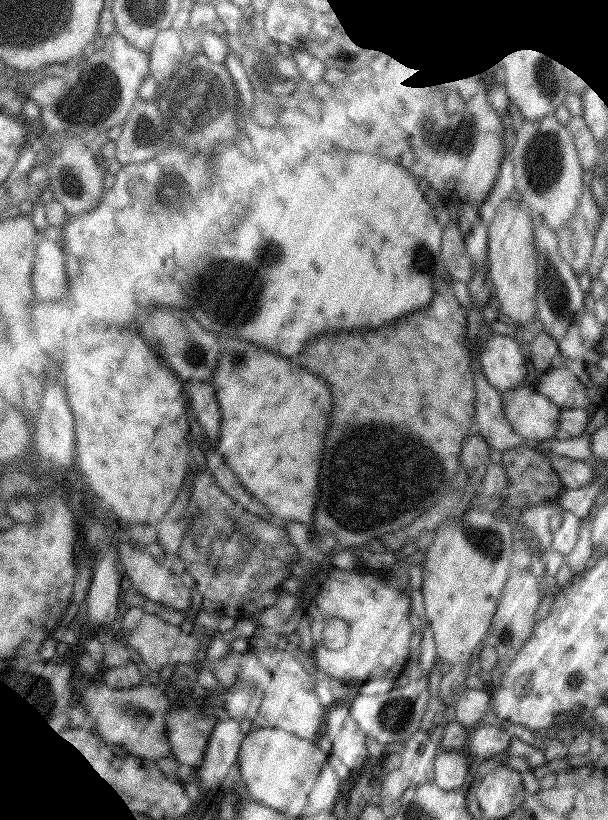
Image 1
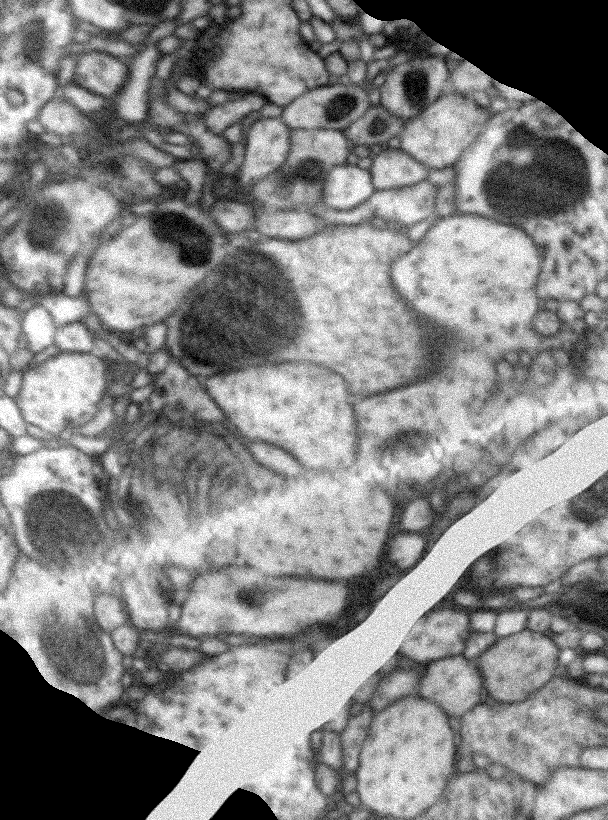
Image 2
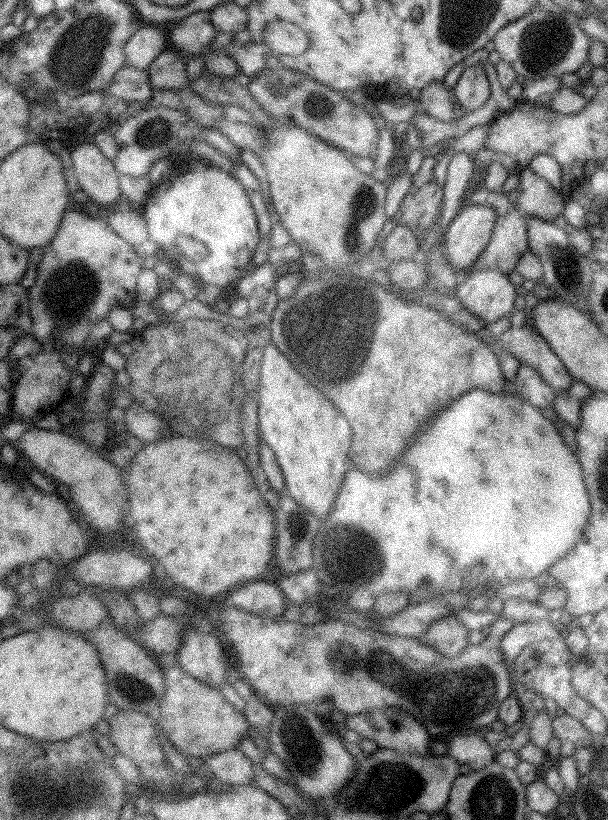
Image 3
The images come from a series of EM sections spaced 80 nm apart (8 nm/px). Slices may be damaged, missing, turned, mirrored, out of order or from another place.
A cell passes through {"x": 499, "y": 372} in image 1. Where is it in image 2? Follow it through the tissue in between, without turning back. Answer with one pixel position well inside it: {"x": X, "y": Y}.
{"x": 347, "y": 186}

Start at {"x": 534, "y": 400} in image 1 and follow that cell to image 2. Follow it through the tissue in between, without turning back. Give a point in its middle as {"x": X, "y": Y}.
{"x": 269, "y": 146}

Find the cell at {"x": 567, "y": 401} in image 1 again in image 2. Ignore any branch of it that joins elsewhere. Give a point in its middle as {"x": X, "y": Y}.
{"x": 313, "y": 155}

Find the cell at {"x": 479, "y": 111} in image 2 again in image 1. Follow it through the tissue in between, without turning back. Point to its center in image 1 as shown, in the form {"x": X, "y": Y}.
{"x": 511, "y": 252}

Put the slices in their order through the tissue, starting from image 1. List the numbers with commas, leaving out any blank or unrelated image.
1, 3, 2

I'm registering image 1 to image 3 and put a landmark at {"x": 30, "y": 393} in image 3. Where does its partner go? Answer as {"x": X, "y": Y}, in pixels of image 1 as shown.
{"x": 135, "y": 634}

